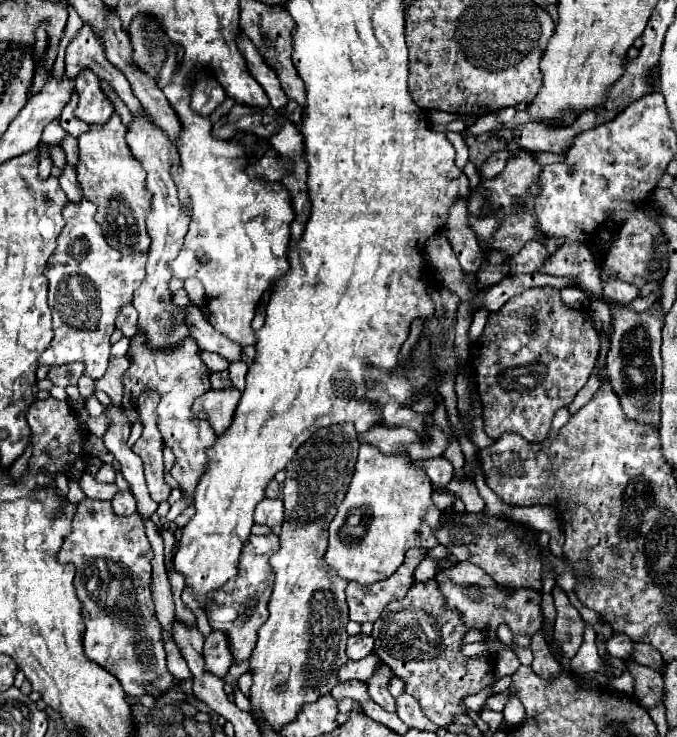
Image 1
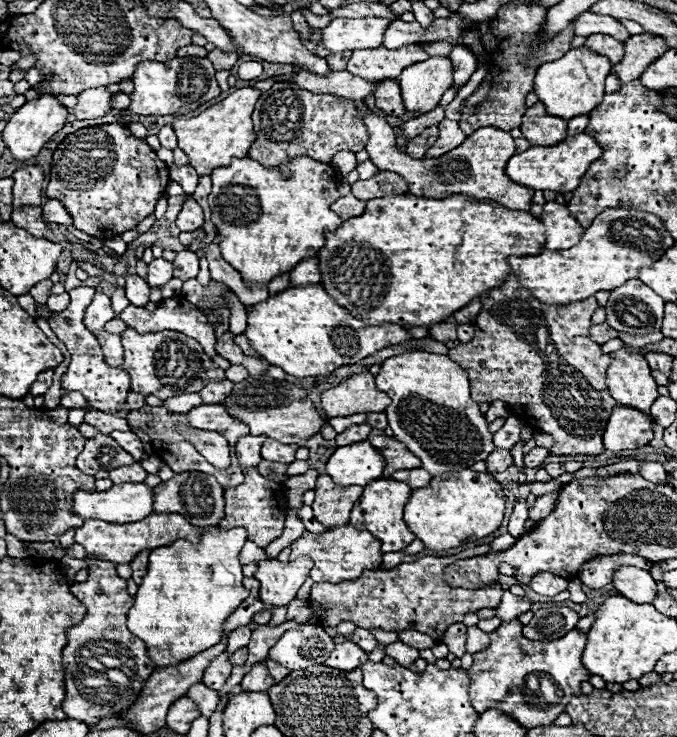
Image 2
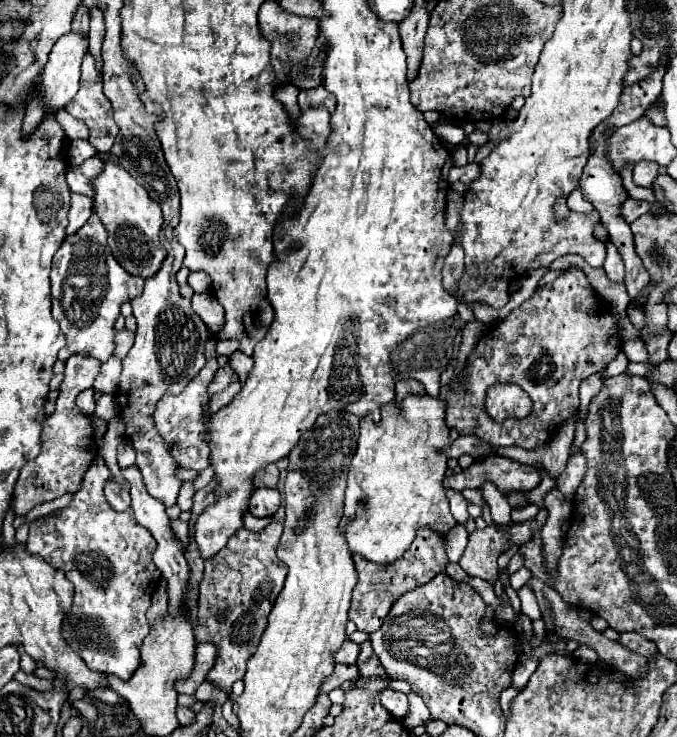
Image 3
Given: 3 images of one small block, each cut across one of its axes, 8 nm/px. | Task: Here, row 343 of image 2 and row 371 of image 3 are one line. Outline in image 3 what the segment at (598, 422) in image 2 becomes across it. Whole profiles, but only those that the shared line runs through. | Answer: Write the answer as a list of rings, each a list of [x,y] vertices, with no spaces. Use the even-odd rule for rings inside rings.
[[[570,268],[564,276],[556,278],[554,282],[540,286],[532,298],[528,298],[524,304],[520,304],[516,310],[512,310],[504,320],[490,326],[480,342],[474,346],[466,360],[466,392],[460,394],[458,378],[454,378],[454,390],[448,392],[448,386],[444,386],[444,402],[446,402],[446,424],[448,428],[456,428],[460,434],[474,434],[480,440],[488,442],[490,446],[512,446],[518,444],[526,450],[536,450],[546,444],[546,440],[554,434],[554,430],[580,406],[578,400],[578,386],[580,382],[602,370],[616,354],[618,354],[618,326],[612,320],[608,312],[608,304],[598,298],[588,280],[586,274],[580,268]],[[494,384],[516,384],[520,386],[534,404],[534,412],[530,412],[526,418],[508,418],[502,422],[496,422],[488,416],[484,410],[486,392]],[[512,432],[518,432],[514,436]]]

